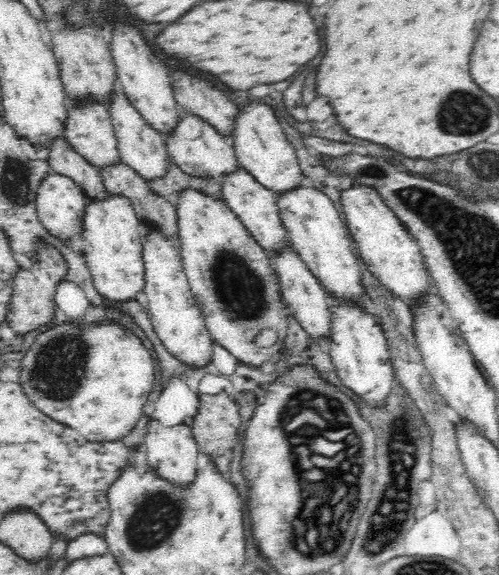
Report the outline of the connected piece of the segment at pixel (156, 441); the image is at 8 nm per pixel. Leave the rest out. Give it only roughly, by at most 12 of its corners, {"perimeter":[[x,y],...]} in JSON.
{"perimeter":[[186,422],[146,424],[146,459],[174,482],[195,478],[200,448]]}

